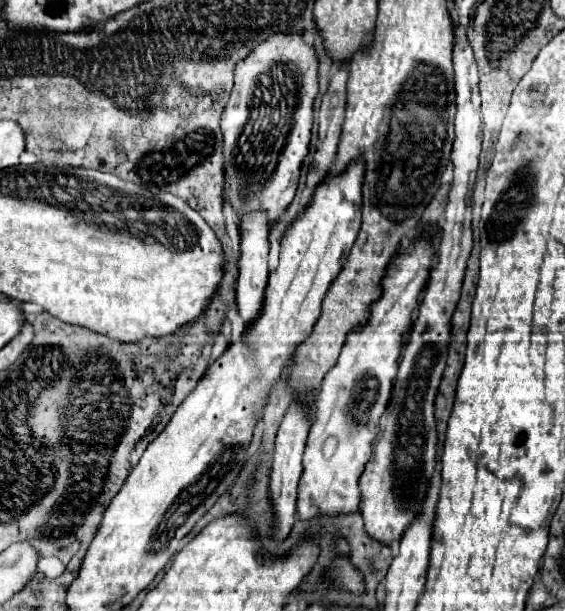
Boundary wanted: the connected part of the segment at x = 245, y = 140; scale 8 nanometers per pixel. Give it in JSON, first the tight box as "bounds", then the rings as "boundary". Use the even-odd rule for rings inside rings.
{"bounds":[221,33,319,223],"boundary":[[[271,33],[265,41],[249,51],[235,67],[235,85],[231,99],[221,117],[225,173],[229,177],[227,201],[239,213],[267,209],[271,223],[281,217],[297,191],[301,161],[309,153],[313,125],[313,101],[319,93],[317,83],[319,59],[315,47],[303,39],[303,33]]]}

